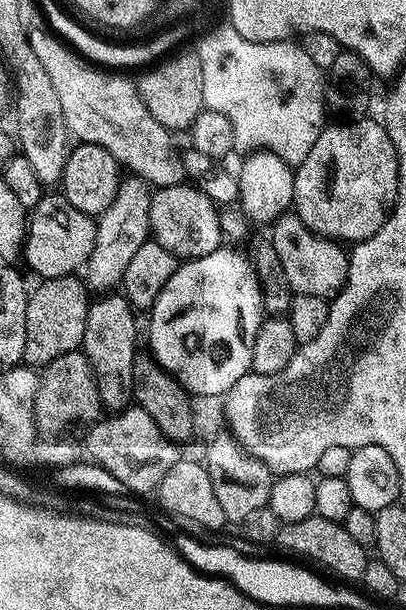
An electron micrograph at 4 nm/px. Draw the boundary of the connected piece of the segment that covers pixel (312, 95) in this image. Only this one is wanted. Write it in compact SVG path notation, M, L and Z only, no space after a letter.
M228 23L213 29L195 46L199 67L203 67L203 99L205 108L219 111L231 119L233 148L241 155L258 151L274 153L288 165L301 165L307 159L315 139L327 124L327 102L325 100L326 74L307 56L307 51L296 40L252 41L243 39L239 31Z

